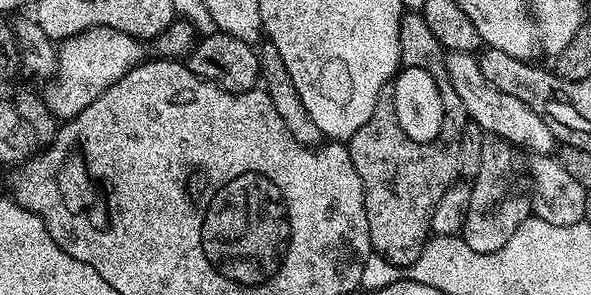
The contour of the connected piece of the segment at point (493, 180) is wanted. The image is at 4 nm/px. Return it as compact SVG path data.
M487 137L484 140L479 172L475 175L475 184L467 199L467 216L463 219L461 237L469 249L477 249L477 253L493 253L507 244L519 226L532 218L533 212L528 180L519 176L525 171L524 156L504 139Z

